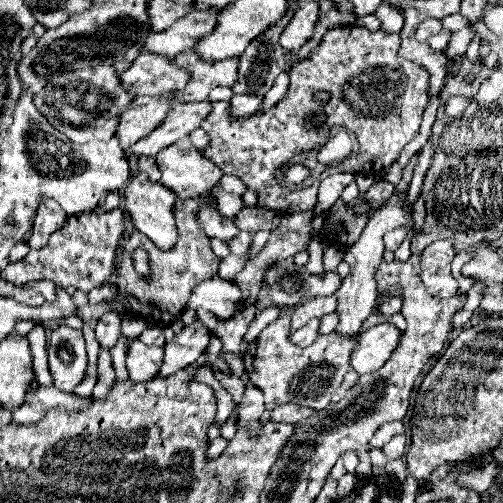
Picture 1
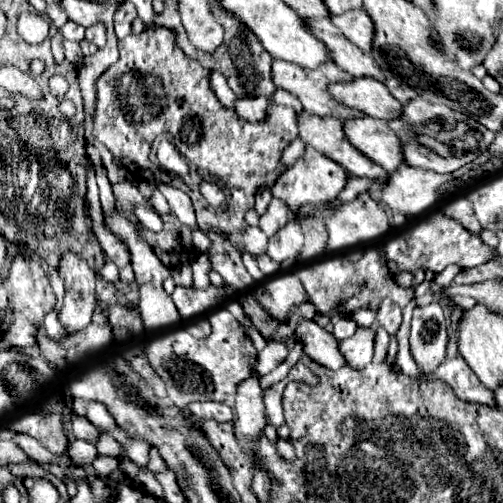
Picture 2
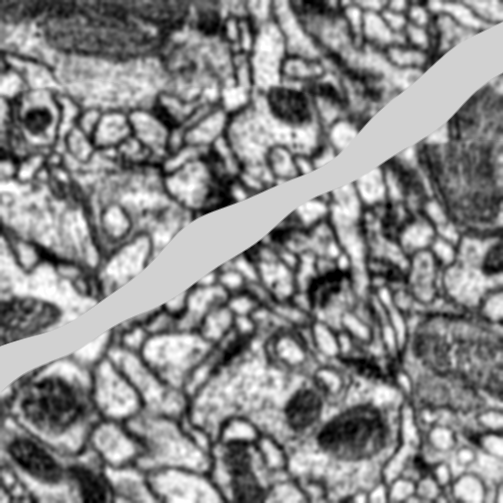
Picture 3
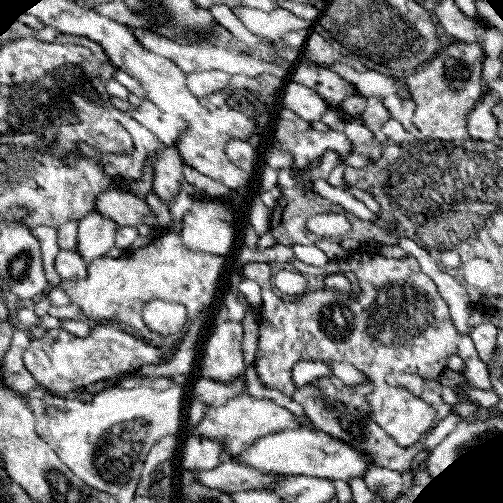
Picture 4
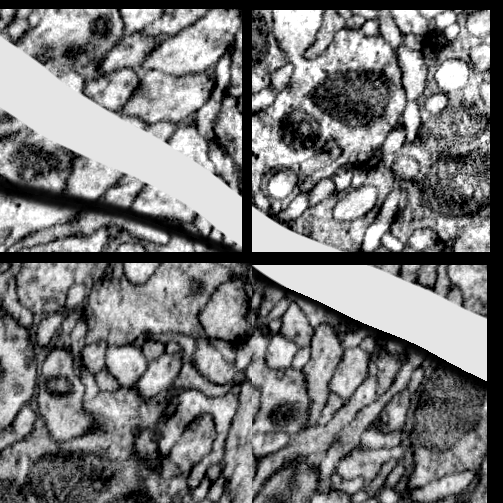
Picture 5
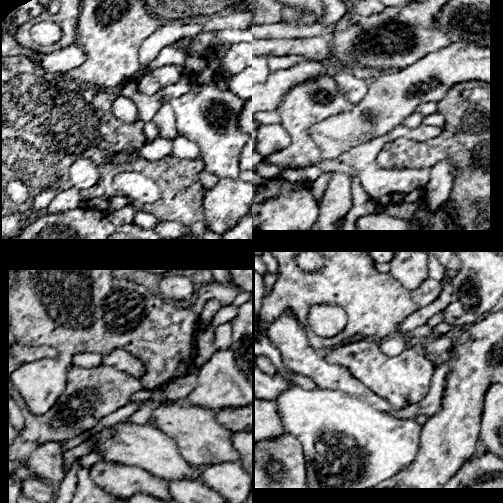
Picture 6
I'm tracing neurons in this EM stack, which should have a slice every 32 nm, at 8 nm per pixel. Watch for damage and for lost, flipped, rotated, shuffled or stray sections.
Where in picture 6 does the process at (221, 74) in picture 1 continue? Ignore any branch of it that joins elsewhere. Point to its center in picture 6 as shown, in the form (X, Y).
(201, 439)

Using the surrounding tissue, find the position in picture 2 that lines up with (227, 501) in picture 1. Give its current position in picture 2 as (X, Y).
(271, 501)

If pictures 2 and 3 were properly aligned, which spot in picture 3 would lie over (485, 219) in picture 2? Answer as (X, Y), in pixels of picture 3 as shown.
(0, 241)

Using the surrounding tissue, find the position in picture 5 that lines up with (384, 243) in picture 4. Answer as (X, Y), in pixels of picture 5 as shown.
(390, 157)

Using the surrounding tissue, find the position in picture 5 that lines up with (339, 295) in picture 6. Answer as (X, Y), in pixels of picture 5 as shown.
(150, 287)

